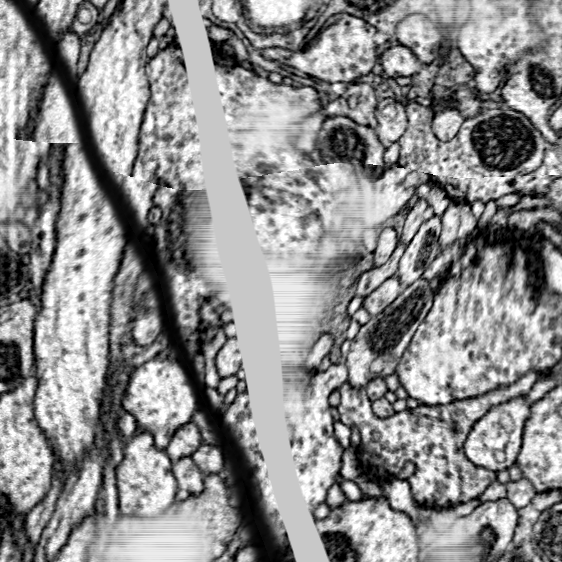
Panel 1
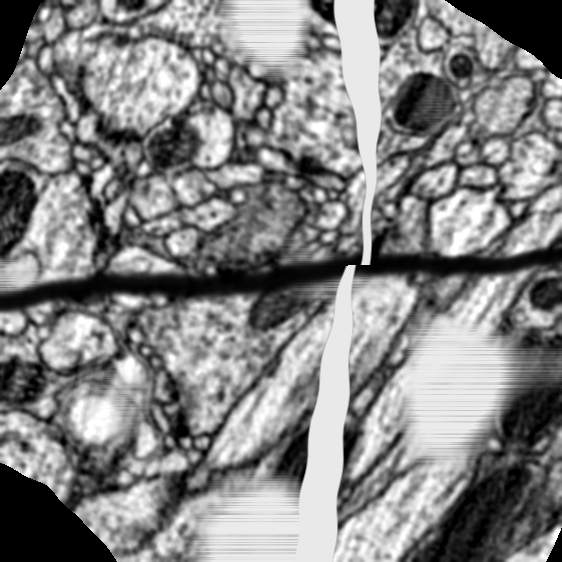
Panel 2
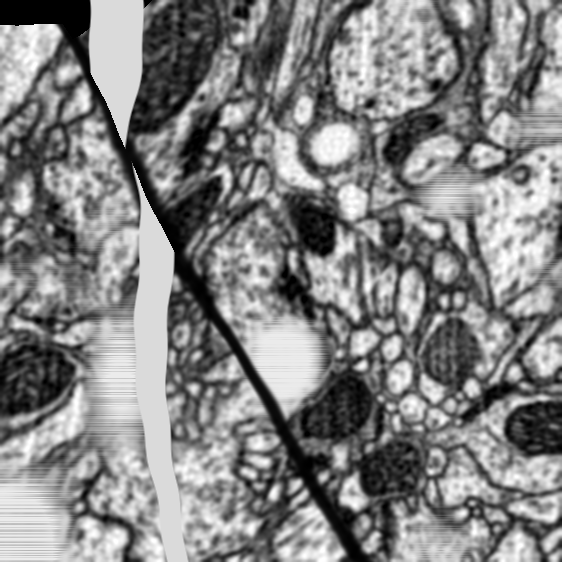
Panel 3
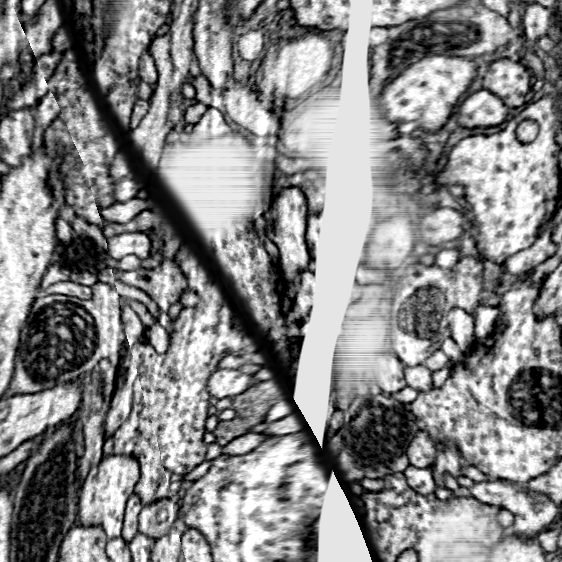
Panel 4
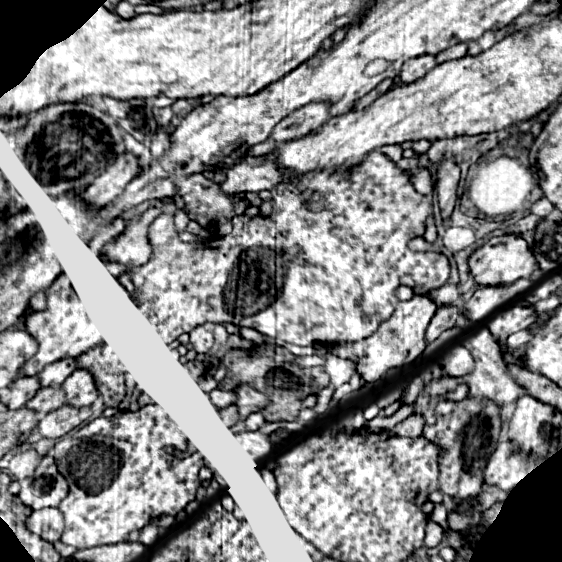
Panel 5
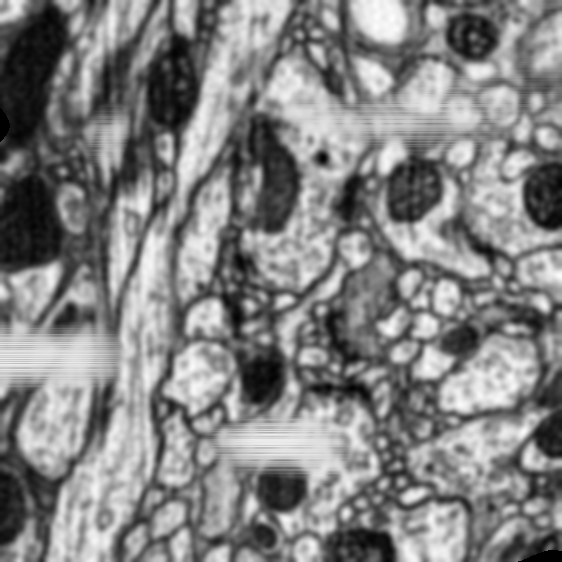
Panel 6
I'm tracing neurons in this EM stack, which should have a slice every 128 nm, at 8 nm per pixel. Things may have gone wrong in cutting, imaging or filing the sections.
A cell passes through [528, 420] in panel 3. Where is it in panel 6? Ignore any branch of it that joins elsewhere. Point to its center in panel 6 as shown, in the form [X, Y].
[505, 373]

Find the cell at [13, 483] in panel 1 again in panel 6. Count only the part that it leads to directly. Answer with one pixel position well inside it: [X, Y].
[54, 430]

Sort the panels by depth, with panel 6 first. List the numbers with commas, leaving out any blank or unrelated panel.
6, 2, 1, 5, 4, 3

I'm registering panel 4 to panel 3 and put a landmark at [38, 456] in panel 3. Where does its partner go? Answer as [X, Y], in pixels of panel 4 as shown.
[74, 406]

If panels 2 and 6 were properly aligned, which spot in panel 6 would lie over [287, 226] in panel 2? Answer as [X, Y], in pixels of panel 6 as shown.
[342, 332]

